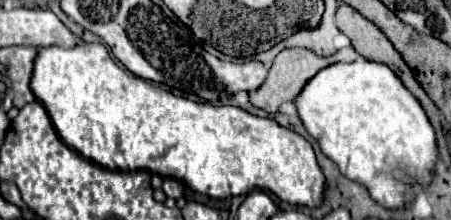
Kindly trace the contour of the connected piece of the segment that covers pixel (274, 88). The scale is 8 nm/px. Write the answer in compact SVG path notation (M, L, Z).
M300 47L282 49L276 55L276 59L274 59L270 71L268 71L268 77L266 77L264 85L260 85L260 89L256 89L256 91L250 93L250 103L256 105L256 107L260 107L260 109L264 109L264 111L268 111L268 113L276 113L278 105L284 103L284 101L294 101L294 97L300 93L300 89L304 87L304 83L310 77L314 77L320 69L324 69L324 67L328 67L332 63L338 63L338 61L354 61L356 57L358 57L358 53L352 47L340 49L332 57L316 57L316 53L312 53L310 49L300 49Z

